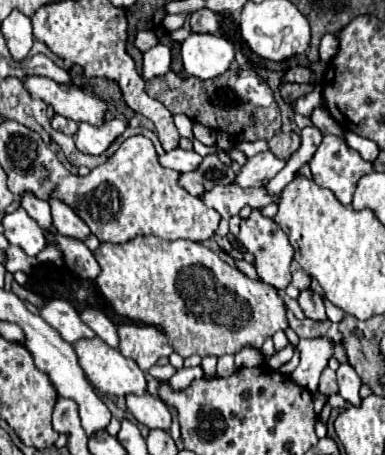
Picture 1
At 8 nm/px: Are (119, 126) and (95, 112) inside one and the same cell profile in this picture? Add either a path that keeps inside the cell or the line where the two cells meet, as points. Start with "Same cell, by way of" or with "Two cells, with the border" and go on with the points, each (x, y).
Two cells, with the border (79, 124), (89, 123), (90, 125), (101, 127), (107, 121), (107, 112), (109, 111), (110, 107)

